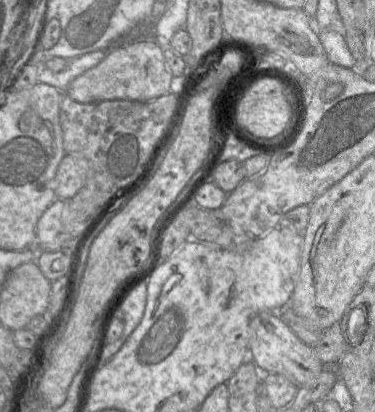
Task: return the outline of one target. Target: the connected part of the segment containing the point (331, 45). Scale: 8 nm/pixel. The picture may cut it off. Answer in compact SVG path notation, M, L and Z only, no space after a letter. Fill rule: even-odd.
M308 17L308 24L310 29L319 36L330 63L345 68L356 68L356 61L342 34L336 31L322 31L316 17Z

